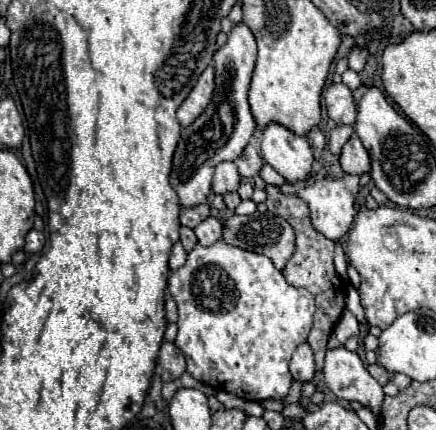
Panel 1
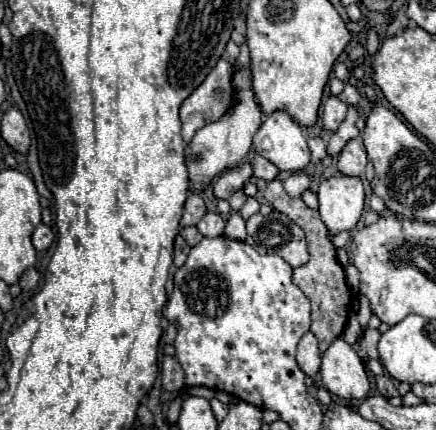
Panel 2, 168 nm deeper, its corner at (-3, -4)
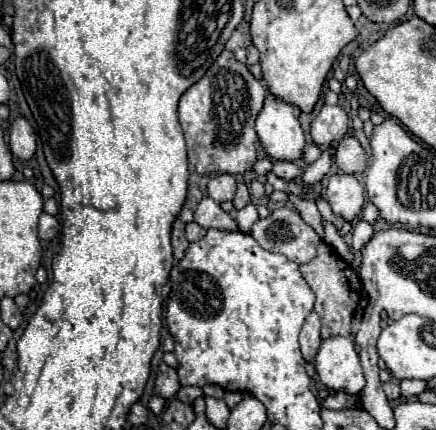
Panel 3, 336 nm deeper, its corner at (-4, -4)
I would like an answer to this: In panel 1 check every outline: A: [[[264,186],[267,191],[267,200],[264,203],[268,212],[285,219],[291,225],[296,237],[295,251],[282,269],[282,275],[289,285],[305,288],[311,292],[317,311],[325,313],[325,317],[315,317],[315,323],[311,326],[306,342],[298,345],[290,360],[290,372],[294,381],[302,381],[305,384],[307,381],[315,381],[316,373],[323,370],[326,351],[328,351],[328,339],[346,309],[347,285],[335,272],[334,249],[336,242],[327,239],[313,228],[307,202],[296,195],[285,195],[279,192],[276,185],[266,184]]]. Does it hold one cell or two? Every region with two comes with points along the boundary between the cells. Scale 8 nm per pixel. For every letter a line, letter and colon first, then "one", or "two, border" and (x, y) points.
A: two, border (306, 342), (313, 353), (313, 361), (317, 372)

